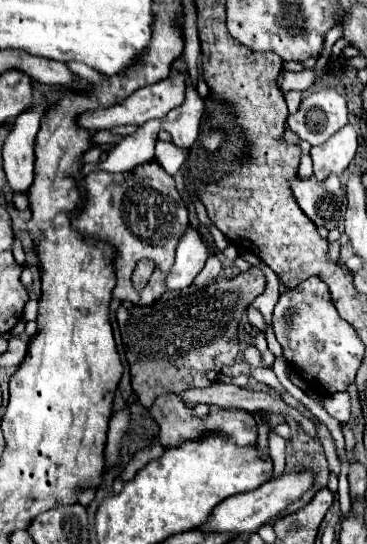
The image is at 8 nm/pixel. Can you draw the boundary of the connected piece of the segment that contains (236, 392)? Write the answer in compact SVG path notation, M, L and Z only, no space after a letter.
M214 382L210 388L194 388L194 390L186 390L182 392L182 398L190 404L196 406L200 402L206 404L216 404L220 408L240 408L240 410L248 410L248 412L266 412L266 414L282 414L282 416L292 416L302 428L304 432L320 442L318 432L316 432L316 424L314 420L310 420L308 416L304 416L300 410L288 406L278 394L270 394L270 392L254 392L248 388L238 388L232 384L218 384Z

